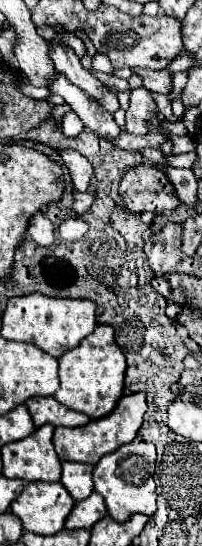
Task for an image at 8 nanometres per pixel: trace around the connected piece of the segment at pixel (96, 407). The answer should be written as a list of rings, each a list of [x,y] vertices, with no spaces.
[[[97,325],[95,331],[81,341],[79,347],[59,357],[59,379],[61,389],[53,395],[65,407],[85,413],[91,419],[101,419],[113,411],[119,397],[123,395],[125,377],[125,355],[115,343],[115,331],[111,325]]]

